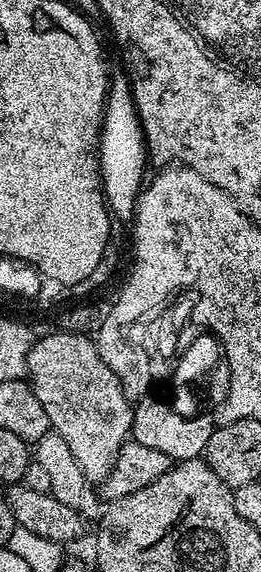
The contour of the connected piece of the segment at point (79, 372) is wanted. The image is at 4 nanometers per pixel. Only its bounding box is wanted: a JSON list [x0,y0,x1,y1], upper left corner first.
[27,332,133,484]

